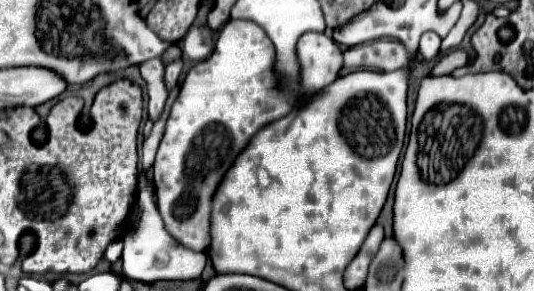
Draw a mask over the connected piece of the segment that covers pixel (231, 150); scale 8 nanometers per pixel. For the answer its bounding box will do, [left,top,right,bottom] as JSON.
[155,20,343,252]

